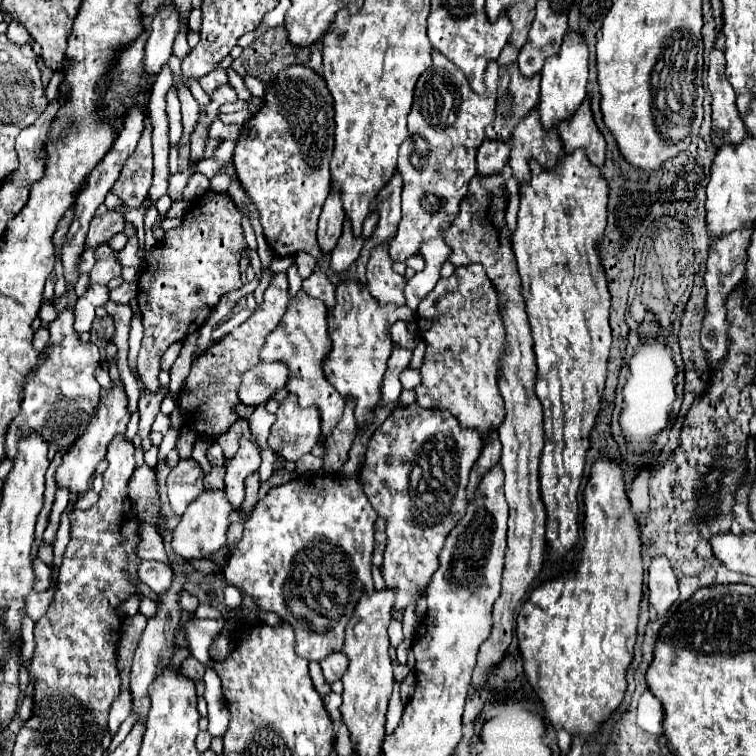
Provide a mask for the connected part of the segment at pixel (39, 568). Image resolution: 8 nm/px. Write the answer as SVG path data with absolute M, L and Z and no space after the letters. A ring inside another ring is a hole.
M35 559L35 591L47 591L51 585L51 567L45 565L41 559Z

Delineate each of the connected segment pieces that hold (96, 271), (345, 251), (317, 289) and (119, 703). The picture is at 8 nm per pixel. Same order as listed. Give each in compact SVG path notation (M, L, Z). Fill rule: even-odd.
M107 243L95 249L95 267L89 271L89 287L95 283L107 285L113 277L121 275L121 263L117 259L117 251L113 251Z
M345 221L343 235L339 237L339 241L337 241L337 245L335 245L333 253L331 253L331 261L329 261L331 273L341 275L343 271L347 271L351 267L351 263L357 261L361 249L363 249L363 239L353 237L351 225L349 225L349 221Z
M313 273L309 279L305 279L303 291L309 297L321 299L325 303L327 311L333 311L333 307L335 307L335 287L331 285L331 281L327 279L325 273Z
M123 689L119 693L119 697L113 701L111 713L109 713L109 733L111 737L115 737L115 733L119 731L119 725L129 717L131 713L131 695L129 689Z

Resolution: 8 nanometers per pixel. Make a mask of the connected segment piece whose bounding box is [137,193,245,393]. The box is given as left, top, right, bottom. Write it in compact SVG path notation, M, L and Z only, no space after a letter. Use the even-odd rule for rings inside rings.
M205 193L191 203L183 225L171 229L145 255L139 271L139 309L143 319L143 341L137 371L147 391L159 391L157 379L161 357L175 341L201 329L223 293L241 289L239 259L245 249L241 231L241 211L225 193Z

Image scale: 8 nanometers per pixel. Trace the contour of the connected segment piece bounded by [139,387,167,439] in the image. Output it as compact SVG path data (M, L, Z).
M161 387L157 395L151 395L145 391L143 397L139 399L139 437L141 439L151 435L151 425L159 413L159 405L165 393L167 393L167 387Z

